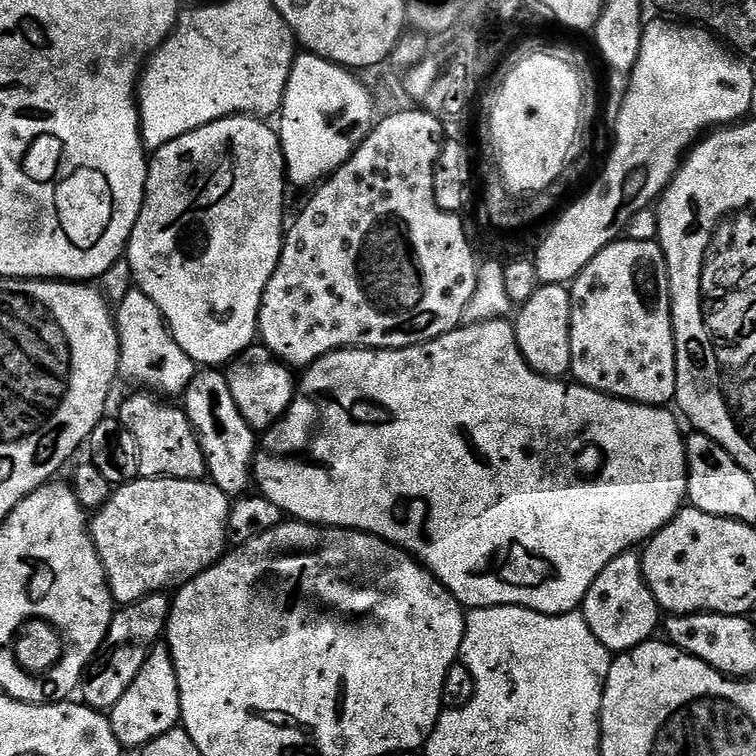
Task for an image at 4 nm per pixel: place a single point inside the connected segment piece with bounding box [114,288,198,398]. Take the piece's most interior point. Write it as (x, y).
(148, 354)

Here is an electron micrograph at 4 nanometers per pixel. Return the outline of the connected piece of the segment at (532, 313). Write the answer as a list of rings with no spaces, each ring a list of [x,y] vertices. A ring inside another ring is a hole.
[[[541,284],[534,290],[534,294],[530,294],[530,302],[519,305],[514,316],[518,346],[522,350],[528,365],[538,374],[549,378],[564,378],[571,373],[571,309],[572,293],[563,284]]]

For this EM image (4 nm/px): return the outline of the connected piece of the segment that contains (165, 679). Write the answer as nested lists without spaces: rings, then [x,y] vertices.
[[[157,646],[150,650],[142,670],[138,670],[138,678],[130,682],[130,690],[118,698],[118,702],[110,710],[110,719],[114,738],[125,748],[139,750],[149,744],[158,734],[166,734],[166,730],[180,724],[180,691],[178,690],[178,674],[174,670],[172,656],[167,647]]]

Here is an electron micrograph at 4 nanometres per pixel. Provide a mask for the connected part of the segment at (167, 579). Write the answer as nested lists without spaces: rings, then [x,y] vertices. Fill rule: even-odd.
[[[137,478],[129,482],[129,484],[121,484],[113,491],[109,500],[99,508],[99,511],[91,517],[90,531],[92,541],[100,555],[100,561],[104,567],[104,573],[108,576],[108,589],[112,592],[112,599],[117,605],[132,604],[135,600],[140,600],[144,596],[163,593],[164,588],[179,589],[181,586],[190,583],[195,576],[202,575],[208,568],[214,567],[220,557],[225,555],[226,549],[229,547],[228,531],[226,530],[226,522],[228,521],[228,509],[230,507],[230,498],[217,484],[203,480],[145,480]]]

